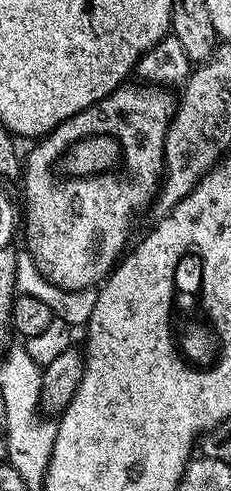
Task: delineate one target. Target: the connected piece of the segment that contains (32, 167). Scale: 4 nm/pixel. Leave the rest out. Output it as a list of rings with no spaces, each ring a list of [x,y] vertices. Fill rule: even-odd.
[[[137,81],[134,84],[134,87],[116,87],[110,95],[103,97],[95,105],[63,121],[56,129],[42,136],[28,155],[26,153],[24,156],[21,185],[25,193],[23,223],[24,226],[25,223],[29,226],[26,248],[28,254],[36,261],[40,272],[61,288],[77,290],[81,287],[93,287],[108,276],[115,266],[115,260],[126,250],[129,226],[132,225],[137,210],[148,203],[150,206],[161,186],[161,176],[165,174],[165,138],[175,112],[175,95],[172,90],[151,83]],[[89,135],[112,135],[117,139],[123,156],[123,168],[125,167],[126,173],[129,174],[129,183],[105,184],[105,179],[101,177],[78,178],[76,181],[67,181],[71,183],[57,183],[56,177],[47,168],[55,161],[57,163],[73,144]]]

